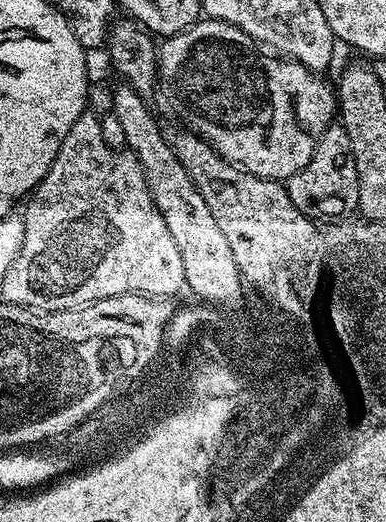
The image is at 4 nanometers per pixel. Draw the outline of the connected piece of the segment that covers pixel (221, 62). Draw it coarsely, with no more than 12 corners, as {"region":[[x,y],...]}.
{"region":[[205,17],[154,98],[227,162],[286,180],[333,125],[315,70]]}

